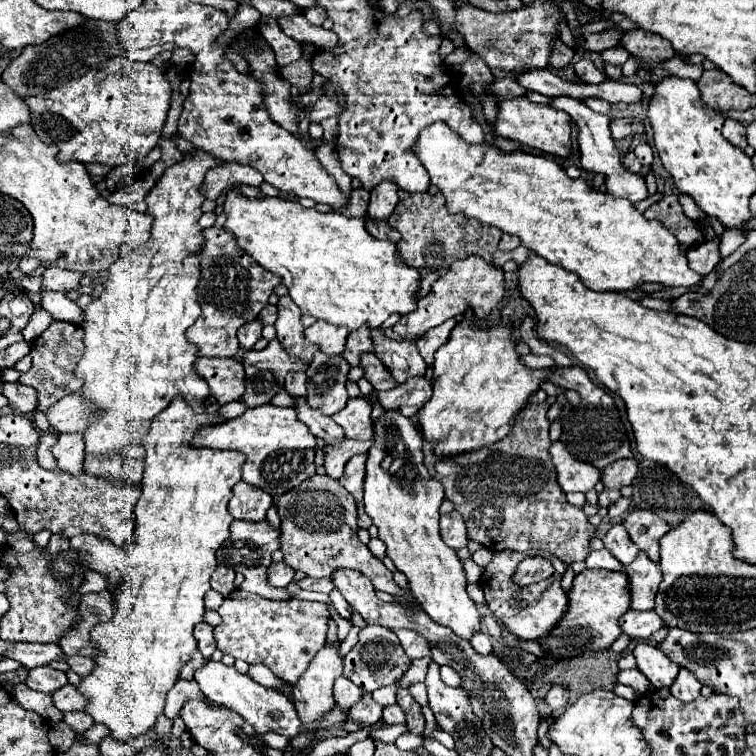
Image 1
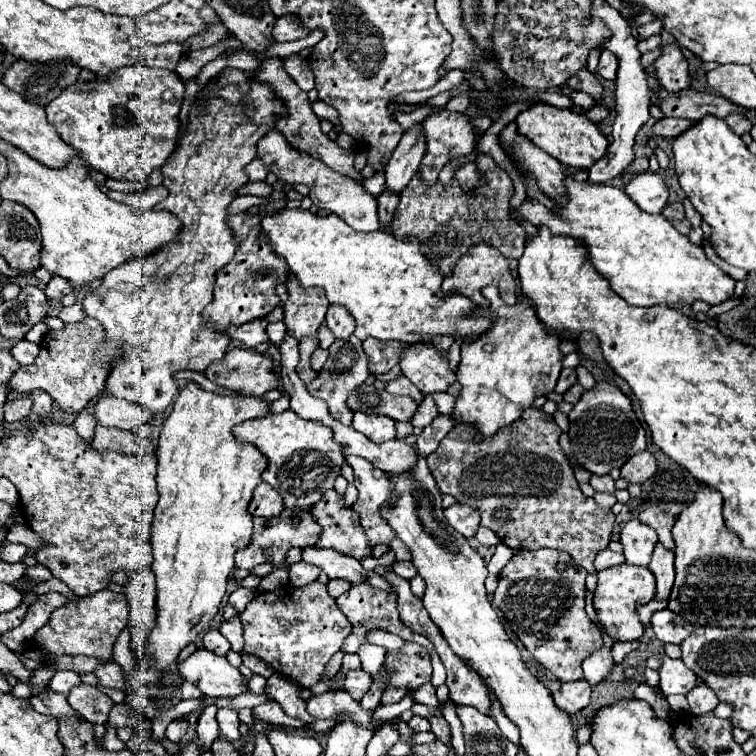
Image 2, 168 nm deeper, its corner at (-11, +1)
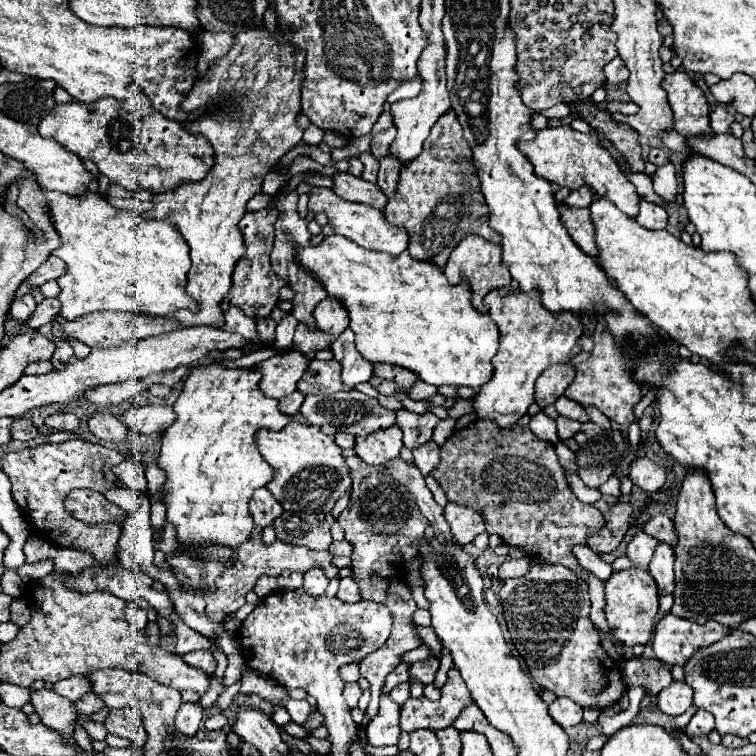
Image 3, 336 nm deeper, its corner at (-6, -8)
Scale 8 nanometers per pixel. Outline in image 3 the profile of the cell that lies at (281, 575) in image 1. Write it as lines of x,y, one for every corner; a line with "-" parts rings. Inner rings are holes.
309,569
305,573
305,583
303,583
303,589
309,593
309,595
323,595
325,589
329,585
329,579
325,577
325,573
321,569

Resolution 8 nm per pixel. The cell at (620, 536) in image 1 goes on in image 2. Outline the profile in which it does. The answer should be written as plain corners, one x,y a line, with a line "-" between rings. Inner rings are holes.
630,520
620,532
620,542
624,546
624,556
628,564
646,566
650,562
658,536
640,520

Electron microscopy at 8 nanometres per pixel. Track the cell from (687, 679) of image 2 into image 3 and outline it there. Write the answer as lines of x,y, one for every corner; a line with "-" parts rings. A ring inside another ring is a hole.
673,681
657,697
659,697
659,709
671,717
685,713
693,705
691,687
687,683
679,683
679,681

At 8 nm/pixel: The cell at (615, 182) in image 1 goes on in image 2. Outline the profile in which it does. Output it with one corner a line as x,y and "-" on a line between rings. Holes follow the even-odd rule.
654,172
638,174
634,180
626,184
626,194
650,214
660,214
668,202
668,188
664,180

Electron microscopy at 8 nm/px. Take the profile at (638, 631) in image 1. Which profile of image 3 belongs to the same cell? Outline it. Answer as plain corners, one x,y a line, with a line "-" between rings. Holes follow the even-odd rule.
669,613
655,627
653,651
657,659
665,665
685,667
695,651
713,645
731,631
733,629
719,625
717,621
707,621
705,625
699,625
695,621
687,621

